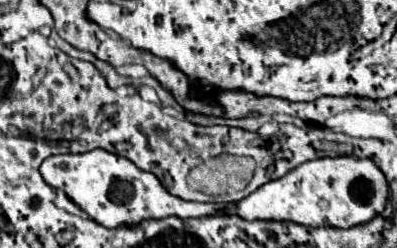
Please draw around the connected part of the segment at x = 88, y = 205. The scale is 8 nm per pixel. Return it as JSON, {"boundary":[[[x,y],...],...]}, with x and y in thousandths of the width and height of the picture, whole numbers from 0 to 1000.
{"boundary":[[[232,605],[217,621],[151,621],[126,629],[106,653],[101,694],[111,726],[141,758],[166,774],[166,790],[196,823],[237,895],[267,919],[297,911],[348,911],[363,887],[388,879],[504,879],[504,871],[539,871],[574,855],[569,823],[504,823],[504,815],[469,815],[418,774],[403,726],[343,677],[327,645],[277,621],[267,605]]]}

